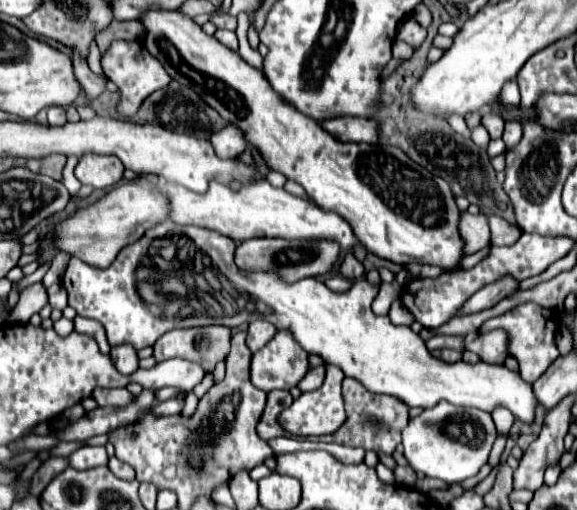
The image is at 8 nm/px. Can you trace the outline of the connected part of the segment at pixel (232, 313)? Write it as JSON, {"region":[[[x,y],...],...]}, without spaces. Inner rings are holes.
{"region":[[[165,220],[153,226],[139,242],[125,246],[109,268],[97,268],[81,262],[79,258],[71,258],[63,274],[63,286],[69,292],[69,306],[75,308],[79,316],[93,318],[105,326],[111,346],[131,344],[135,350],[141,350],[153,346],[159,336],[173,328],[209,324],[233,328],[243,322],[249,324],[253,320],[267,320],[279,330],[289,328],[303,350],[323,356],[327,364],[337,364],[345,372],[345,376],[357,378],[367,390],[373,390],[375,394],[395,396],[409,408],[433,408],[439,400],[447,400],[453,406],[477,408],[485,412],[493,412],[497,406],[503,406],[511,410],[511,414],[519,422],[533,424],[535,410],[539,406],[537,396],[533,394],[533,384],[525,382],[519,372],[509,370],[505,364],[485,364],[483,360],[479,360],[477,364],[467,364],[463,360],[449,364],[431,356],[425,342],[409,326],[393,326],[387,316],[373,314],[371,302],[379,290],[371,286],[365,278],[357,280],[349,292],[341,294],[329,290],[317,278],[303,278],[293,284],[287,284],[277,276],[263,272],[255,272],[255,278],[247,278],[247,274],[235,266],[233,254],[235,242],[231,238],[217,234],[215,230],[181,226]]]}

